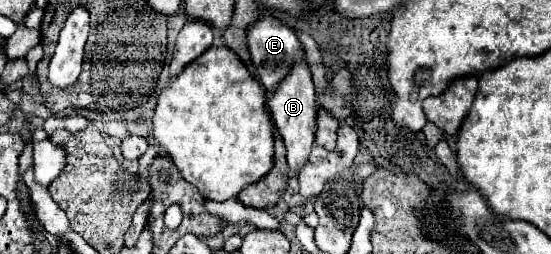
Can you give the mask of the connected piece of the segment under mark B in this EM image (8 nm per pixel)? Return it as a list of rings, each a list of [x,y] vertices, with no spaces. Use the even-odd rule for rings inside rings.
[[[299,62],[285,82],[279,84],[275,94],[269,98],[269,110],[273,116],[273,122],[285,142],[287,148],[287,164],[291,174],[297,174],[311,154],[311,146],[315,144],[315,126],[317,126],[317,96],[311,82],[311,72],[307,68],[307,62]]]

